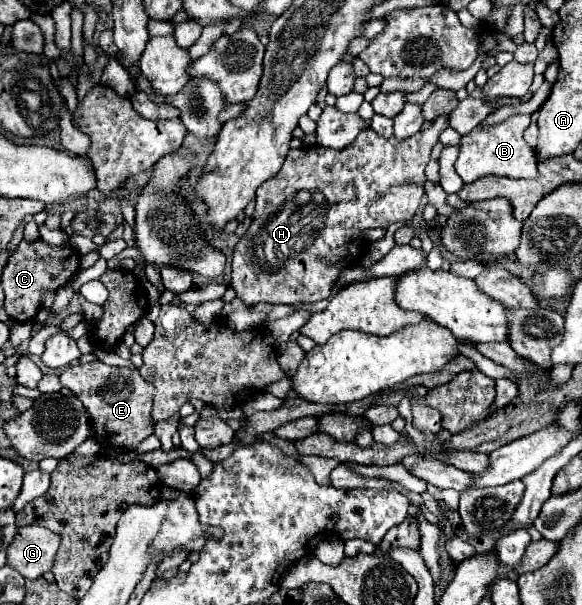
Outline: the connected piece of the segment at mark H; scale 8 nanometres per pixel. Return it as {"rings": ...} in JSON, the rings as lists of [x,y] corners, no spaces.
{"rings":[[[440,116],[428,130],[420,130],[406,140],[386,140],[372,128],[366,128],[356,136],[354,144],[344,150],[332,150],[318,144],[290,150],[280,172],[256,190],[252,224],[234,248],[230,286],[234,288],[236,296],[246,306],[256,306],[260,302],[302,304],[326,300],[342,270],[360,262],[365,242],[362,237],[364,230],[388,228],[394,222],[404,222],[414,216],[424,196],[424,168],[440,132],[446,126],[448,118]]]}

